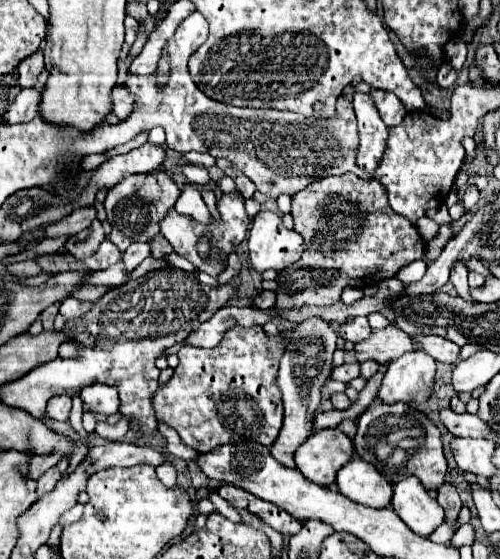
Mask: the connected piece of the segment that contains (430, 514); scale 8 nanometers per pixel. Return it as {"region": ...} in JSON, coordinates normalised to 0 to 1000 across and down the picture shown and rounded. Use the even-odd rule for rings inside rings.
{"region":[[[828,852],[788,866],[784,909],[804,934],[840,959],[860,959],[888,934],[888,912]]]}

